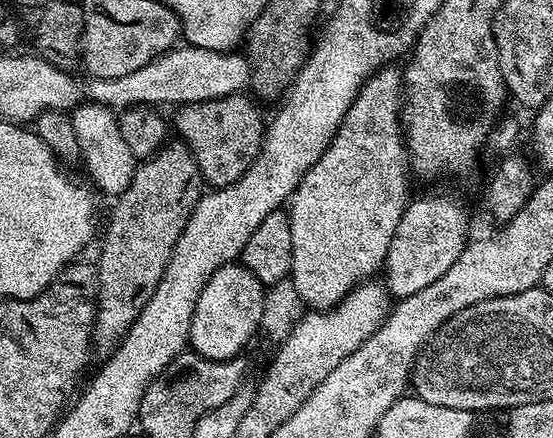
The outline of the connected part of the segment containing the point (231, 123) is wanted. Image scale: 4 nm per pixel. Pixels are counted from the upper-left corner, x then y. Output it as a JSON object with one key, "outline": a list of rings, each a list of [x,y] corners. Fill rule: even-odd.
{"outline":[[[243,92],[229,97],[210,99],[193,105],[182,105],[175,110],[179,140],[188,146],[198,163],[205,182],[212,187],[234,183],[254,163],[264,142],[266,117],[260,114],[257,102]]]}

